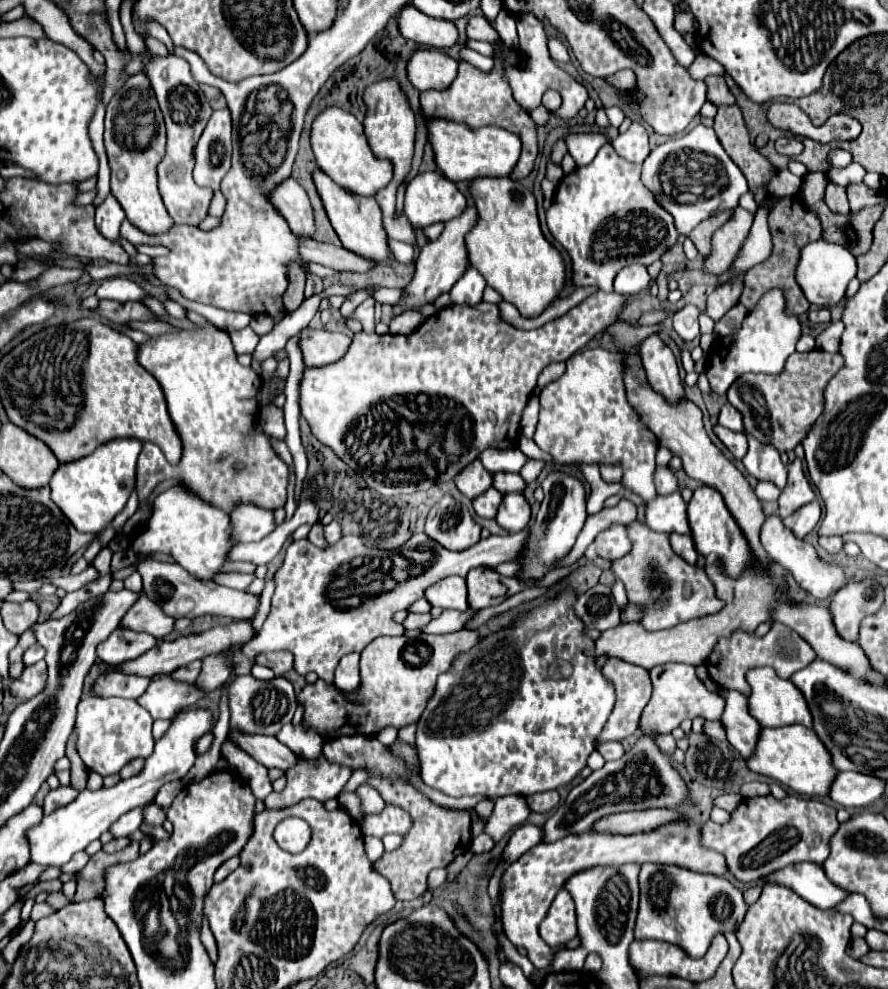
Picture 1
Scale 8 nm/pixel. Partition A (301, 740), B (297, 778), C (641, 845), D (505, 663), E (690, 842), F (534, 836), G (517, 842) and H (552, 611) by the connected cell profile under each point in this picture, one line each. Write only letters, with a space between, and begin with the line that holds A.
A
B
C E
D H
F G

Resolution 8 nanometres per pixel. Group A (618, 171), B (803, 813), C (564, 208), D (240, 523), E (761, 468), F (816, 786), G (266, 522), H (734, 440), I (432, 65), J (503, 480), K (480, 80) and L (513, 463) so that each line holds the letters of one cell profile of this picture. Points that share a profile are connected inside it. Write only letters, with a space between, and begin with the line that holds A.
A C
B
D G
E
F
H
I
J
K
L

